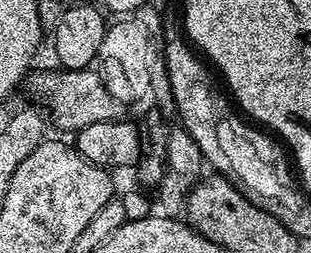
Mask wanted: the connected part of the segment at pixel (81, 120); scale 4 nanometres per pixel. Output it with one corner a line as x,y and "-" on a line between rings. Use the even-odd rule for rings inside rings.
54,69
55,71
32,70
26,76
27,91
32,95
34,102
45,109
50,122
55,123
63,131
78,133
85,129
85,125
97,125
97,121
113,121
120,118
125,111
124,104
113,99
112,94
105,89
101,77
94,69
81,71
68,71

